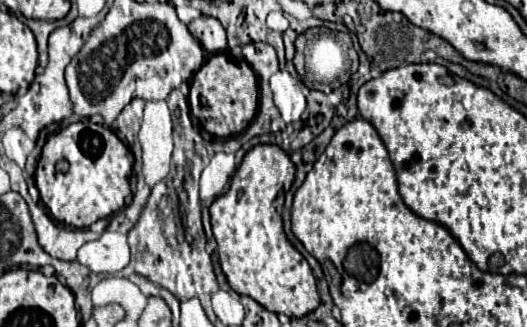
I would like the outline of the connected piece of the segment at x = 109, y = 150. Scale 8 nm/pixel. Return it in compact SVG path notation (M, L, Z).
M76 121L48 139L34 173L34 181L40 191L40 199L56 221L86 229L94 221L106 219L124 209L126 199L130 197L132 163L132 151L112 129L92 121Z

